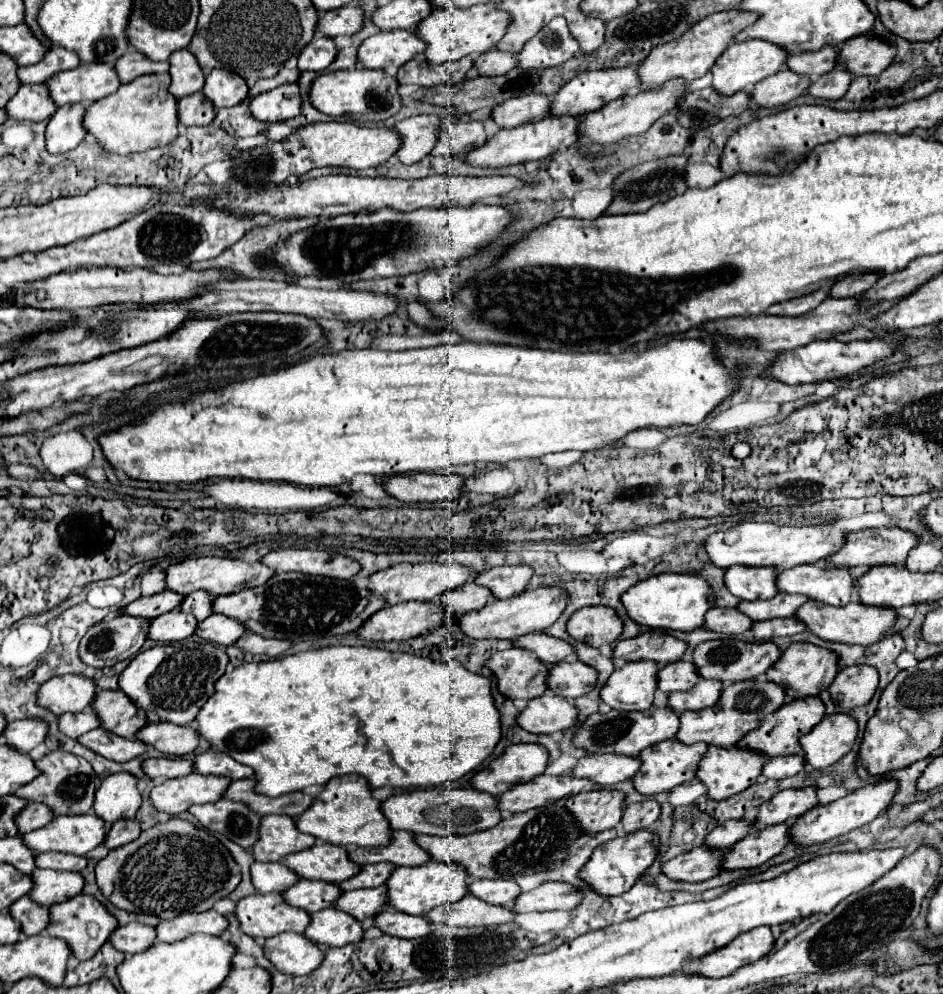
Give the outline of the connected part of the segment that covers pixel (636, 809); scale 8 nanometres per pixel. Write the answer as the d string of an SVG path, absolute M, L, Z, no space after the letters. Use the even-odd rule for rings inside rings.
M644 800L638 804L630 804L624 810L622 824L626 832L634 832L640 828L650 828L660 818L660 804L656 800Z

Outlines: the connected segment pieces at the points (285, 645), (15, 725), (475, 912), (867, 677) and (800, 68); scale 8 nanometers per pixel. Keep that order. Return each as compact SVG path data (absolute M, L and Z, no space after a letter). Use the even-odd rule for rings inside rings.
M246 632L238 642L238 648L242 648L244 652L250 654L266 654L266 656L280 656L284 654L288 648L292 648L292 642L288 640L272 640L272 638L264 638L264 636L256 636L252 632Z
M28 718L28 720L14 720L4 730L6 744L20 752L30 752L38 744L42 744L48 736L48 722L42 718Z
M464 896L458 902L438 906L426 914L426 918L434 924L446 924L446 926L494 926L494 924L506 924L516 918L516 912L504 906L488 904L476 896Z
M868 664L842 668L830 686L830 694L840 710L852 710L870 702L878 688L878 672Z
M820 48L820 52L802 52L802 54L790 54L786 60L786 66L792 72L804 74L808 78L818 78L822 74L832 72L836 68L836 48Z

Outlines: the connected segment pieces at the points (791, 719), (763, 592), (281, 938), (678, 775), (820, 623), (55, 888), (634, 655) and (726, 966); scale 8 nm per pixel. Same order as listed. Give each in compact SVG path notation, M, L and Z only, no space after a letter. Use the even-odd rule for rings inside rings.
M818 696L792 700L792 702L784 704L784 706L782 706L778 712L774 712L772 716L764 718L762 724L760 724L760 728L748 732L748 734L738 742L738 746L742 746L742 748L752 748L752 750L756 750L756 752L768 754L770 758L772 758L772 756L786 756L786 754L802 754L800 738L802 738L804 734L808 734L808 732L814 728L814 724L818 724L824 716L826 716L826 706L824 706L824 702L822 702Z
M742 564L726 570L728 590L742 600L766 600L776 596L776 568L744 568Z
M282 932L268 938L264 942L264 954L280 972L292 976L306 976L324 960L324 952L316 944L294 932Z
M674 738L646 748L644 752L640 752L642 766L640 766L638 774L634 776L634 788L644 796L654 796L660 792L668 792L668 790L672 790L684 782L690 782L696 776L696 764L700 764L706 750L708 750L708 744L686 746Z
M808 600L804 606L798 608L796 616L800 620L804 620L808 630L822 640L862 644L862 646L876 644L876 640L882 640L884 634L894 630L894 624L896 624L896 618L898 618L896 608L866 606L866 604L858 604L858 600L854 600L852 604L846 604L846 606L830 606L830 604L826 606L826 604L820 604L816 600Z
M40 870L32 872L34 888L30 892L32 900L42 906L52 906L56 902L70 900L72 896L82 894L84 876L80 872L54 872L54 870Z
M644 632L630 640L620 640L614 646L614 658L622 656L626 660L654 660L654 662L676 662L680 660L688 650L688 644L668 632Z
M756 928L752 932L746 932L744 936L736 936L736 940L728 944L728 948L718 948L716 952L712 952L712 956L688 960L688 964L684 964L680 972L700 972L700 976L724 978L736 972L738 968L766 956L772 944L774 936L770 928Z

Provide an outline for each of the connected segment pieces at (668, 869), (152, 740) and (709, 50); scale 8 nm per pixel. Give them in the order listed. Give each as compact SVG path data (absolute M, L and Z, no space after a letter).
M694 848L674 860L668 860L662 864L662 872L672 880L684 880L684 882L704 882L720 874L716 870L716 864L720 864L720 856L724 852L716 852L714 848Z
M168 722L148 724L136 734L136 738L172 756L192 754L200 744L200 734L196 732L196 728L168 724Z
M744 10L714 12L712 16L706 16L704 20L700 20L700 24L694 24L684 36L680 36L680 40L672 40L656 46L640 66L642 90L662 86L672 78L684 78L690 84L696 78L704 76L712 68L712 64L722 56L728 44L734 42L736 34L740 34L744 28L748 28L754 22L756 22L754 12L744 12Z

